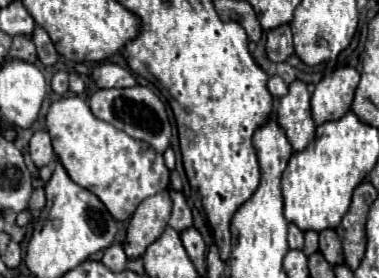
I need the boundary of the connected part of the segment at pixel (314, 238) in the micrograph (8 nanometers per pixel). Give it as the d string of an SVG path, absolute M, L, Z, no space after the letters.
M306 231L306 233L304 233L304 237L306 237L304 255L306 255L306 257L310 257L312 253L316 253L316 251L318 251L318 233L316 233L316 231Z

